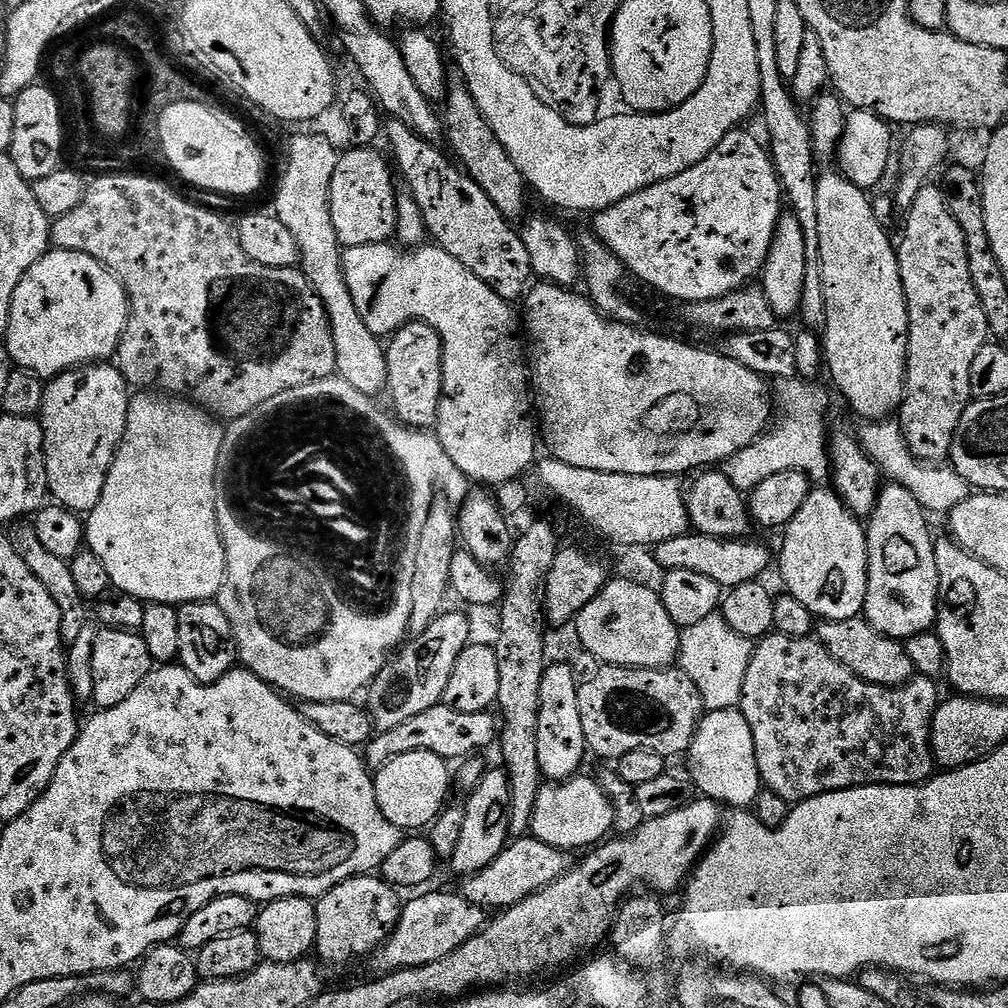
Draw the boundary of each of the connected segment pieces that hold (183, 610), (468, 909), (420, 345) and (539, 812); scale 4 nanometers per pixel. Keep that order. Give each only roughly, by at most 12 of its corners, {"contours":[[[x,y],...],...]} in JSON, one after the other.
{"contours":[[[211,600],[176,608],[179,667],[215,684],[238,664]],[[452,892],[413,895],[376,949],[377,973],[446,958],[486,923]],[[423,320],[386,344],[391,411],[411,429],[435,425],[444,343]],[[599,779],[548,782],[531,835],[588,850],[613,831],[616,811]]]}

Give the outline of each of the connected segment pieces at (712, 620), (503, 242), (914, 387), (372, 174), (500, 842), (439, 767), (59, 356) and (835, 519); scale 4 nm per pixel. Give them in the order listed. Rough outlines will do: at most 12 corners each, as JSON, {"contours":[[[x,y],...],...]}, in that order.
{"contours":[[[720,614],[681,631],[708,712],[739,705],[753,641]],[[402,121],[382,132],[428,236],[519,301],[534,280],[486,190]],[[943,187],[906,212],[898,423],[949,459],[990,333]],[[375,147],[337,159],[330,218],[344,248],[391,241],[393,165]],[[485,771],[450,867],[467,878],[510,843],[510,782]],[[424,748],[378,769],[378,810],[424,830],[448,796],[449,761]],[[50,250],[18,282],[6,347],[55,378],[115,357],[120,280]],[[813,487],[778,548],[787,595],[821,621],[861,615],[865,525]]]}

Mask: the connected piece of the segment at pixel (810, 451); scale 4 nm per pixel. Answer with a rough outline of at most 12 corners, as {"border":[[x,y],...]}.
{"border":[[771,385],[778,415],[722,470],[745,494],[782,470],[830,476],[828,392]]}

